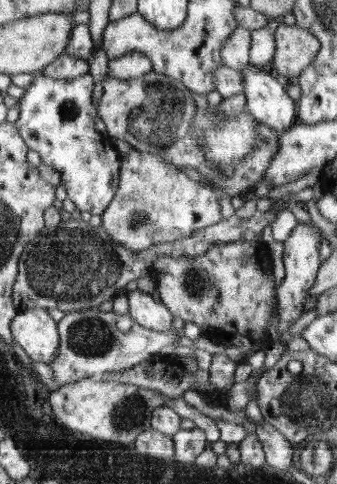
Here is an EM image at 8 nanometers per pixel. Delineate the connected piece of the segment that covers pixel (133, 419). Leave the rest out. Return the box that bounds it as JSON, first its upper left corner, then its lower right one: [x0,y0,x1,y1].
[49,378,221,444]

